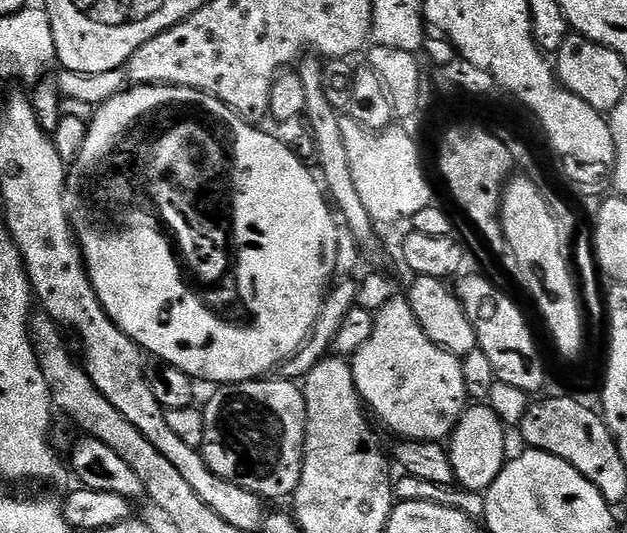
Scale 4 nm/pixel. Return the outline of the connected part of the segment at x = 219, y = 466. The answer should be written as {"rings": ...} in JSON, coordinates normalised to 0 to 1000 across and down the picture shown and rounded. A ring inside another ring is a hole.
{"rings":[[[418,709],[415,713],[396,713],[386,720],[360,720],[348,726],[346,735],[333,750],[333,760],[325,760],[327,777],[327,835],[319,841],[319,850],[325,856],[330,874],[343,889],[349,889],[349,897],[356,897],[362,904],[375,904],[402,912],[404,925],[424,940],[448,938],[466,932],[467,921],[474,916],[474,906],[480,895],[480,876],[486,872],[486,739],[485,734],[469,715],[453,709]],[[416,893],[423,893],[423,901],[429,908],[410,908],[416,901]]]}

